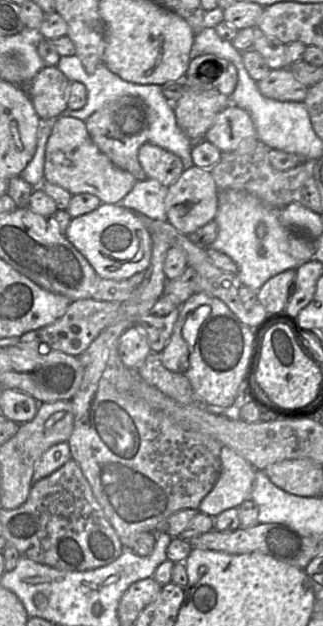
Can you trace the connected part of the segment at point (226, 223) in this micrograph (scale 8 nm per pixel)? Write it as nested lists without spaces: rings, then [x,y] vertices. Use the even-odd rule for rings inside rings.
[[[224,190],[218,192],[218,210],[214,220],[218,226],[216,239],[211,248],[229,256],[237,265],[236,279],[241,286],[246,286],[254,291],[271,277],[288,269],[296,270],[306,262],[300,262],[288,253],[289,238],[293,231],[285,228],[279,219],[279,211],[267,207],[256,196],[237,190]],[[258,224],[267,226],[264,238],[256,236]],[[261,247],[266,249],[266,254],[260,256]]]

